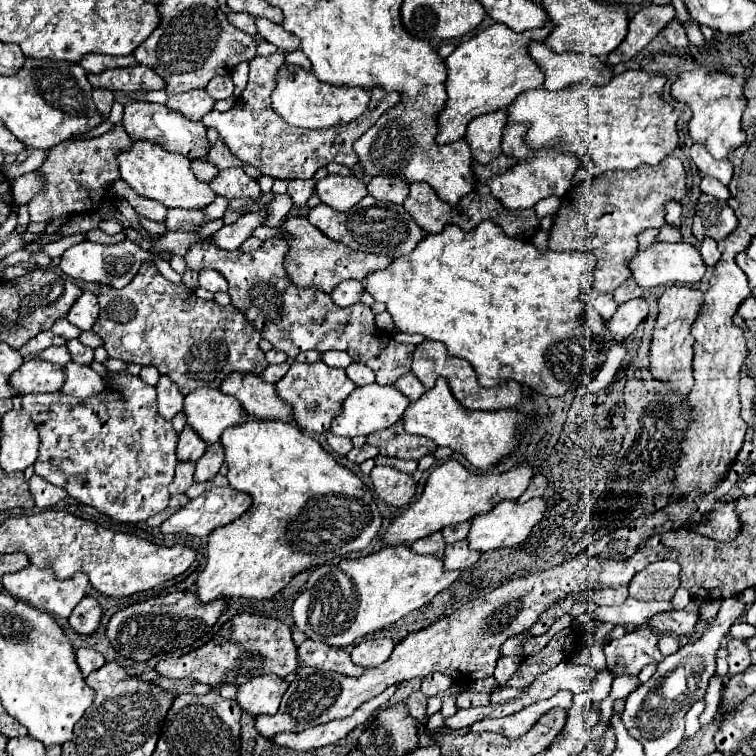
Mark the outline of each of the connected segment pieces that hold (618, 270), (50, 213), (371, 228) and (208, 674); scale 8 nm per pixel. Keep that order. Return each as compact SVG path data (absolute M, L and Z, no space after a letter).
M668 156L660 166L640 166L638 170L612 170L608 174L590 178L578 186L572 186L562 198L560 198L560 210L556 212L554 224L550 228L550 240L548 248L566 252L566 250L582 250L596 256L596 278L594 288L598 292L614 292L624 280L630 278L628 262L638 252L638 234L648 228L662 228L666 224L666 202L674 200L680 202L686 194L686 172L682 162L676 156Z
M118 124L116 128L112 128L110 132L98 138L62 142L60 146L54 146L52 150L48 150L44 164L38 168L44 180L44 188L28 202L30 220L54 222L70 214L96 214L106 202L110 202L112 206L116 196L110 194L110 190L112 190L112 184L120 180L116 154L132 146L132 142L128 140L130 138L126 130L122 128L122 124Z
M366 196L360 204L356 204L348 212L336 212L330 206L320 204L308 212L308 222L328 238L342 242L352 250L388 254L392 258L410 254L416 248L416 244L422 240L422 228L414 222L414 218L402 206L382 204L372 196Z
M238 614L228 620L222 630L206 646L188 652L180 658L170 658L158 662L156 672L166 678L190 678L202 684L218 688L220 684L240 686L252 676L278 674L280 678L288 676L298 668L298 652L292 642L290 628L274 618L258 614Z

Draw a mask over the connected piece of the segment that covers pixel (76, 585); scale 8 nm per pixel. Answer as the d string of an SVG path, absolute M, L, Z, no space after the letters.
M30 564L30 566L26 566L24 570L20 570L20 572L16 572L16 574L6 574L6 576L2 578L2 584L4 584L4 588L6 588L14 598L26 600L30 606L40 608L40 610L46 610L48 614L68 618L68 616L72 614L72 610L76 608L76 604L84 598L84 590L86 590L86 586L88 586L88 574L76 572L74 576L62 580L62 578L58 578L50 568L48 568L48 570L42 570L42 568L36 568L34 564Z

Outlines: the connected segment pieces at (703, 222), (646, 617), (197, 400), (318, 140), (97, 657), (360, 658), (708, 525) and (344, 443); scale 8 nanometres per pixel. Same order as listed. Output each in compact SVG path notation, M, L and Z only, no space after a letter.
M702 194L698 200L698 210L694 216L692 232L698 240L704 240L706 236L712 236L714 240L726 238L736 228L736 216L726 206L726 202Z
M628 598L624 604L614 608L600 606L596 610L596 616L598 620L610 622L610 624L632 624L636 628L646 628L654 614L666 612L666 610L672 610L670 602L640 602L640 600Z
M200 388L188 394L184 398L184 414L188 426L192 426L206 444L218 442L226 428L246 420L244 410L234 396L212 388Z
M274 52L270 56L256 56L250 62L248 86L244 88L242 96L236 100L236 104L228 112L216 112L216 110L208 112L202 118L204 126L214 126L236 158L256 166L262 174L272 178L284 178L284 180L312 178L318 168L328 166L330 162L338 162L342 166L352 168L358 162L358 156L352 150L352 144L388 108L400 102L400 94L372 88L370 106L360 118L356 118L356 122L350 122L348 126L340 126L340 130L316 130L316 134L310 134L310 130L292 128L290 124L286 124L270 106L270 94L276 86L276 72L280 70L282 64L284 64L284 54L280 52Z
M80 648L78 652L76 652L76 658L78 658L78 666L80 666L80 670L82 670L82 674L84 676L88 676L90 672L94 672L94 670L98 670L100 666L104 666L104 656L100 654L100 652L96 652L96 650L92 650L92 648Z
M376 638L376 640L364 640L358 646L352 648L350 656L352 662L358 666L380 666L390 654L392 654L394 642L390 638Z
M728 502L724 506L724 510L712 512L706 522L702 522L700 526L694 526L692 530L702 534L702 536L708 536L708 538L712 538L716 542L734 540L736 534L740 534L740 530L742 530L742 526L740 526L742 522L740 522L740 518L736 514L738 514L736 504Z
M326 432L326 442L330 444L330 448L340 454L340 456L346 456L350 450L352 450L352 440L350 438L338 438L334 436L332 432Z

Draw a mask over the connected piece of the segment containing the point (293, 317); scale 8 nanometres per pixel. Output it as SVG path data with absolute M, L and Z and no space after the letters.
M270 238L260 250L250 254L242 250L228 252L214 244L192 246L184 260L190 270L214 268L220 272L230 284L228 294L232 298L232 306L238 308L256 330L260 330L264 340L272 342L276 350L286 352L290 358L296 358L304 350L342 350L348 352L354 362L372 368L378 384L394 384L400 376L410 372L412 354L416 350L414 344L398 344L392 334L382 334L376 328L372 310L362 302L340 308L328 298L326 292L318 288L294 286L284 270L286 252L286 240Z

